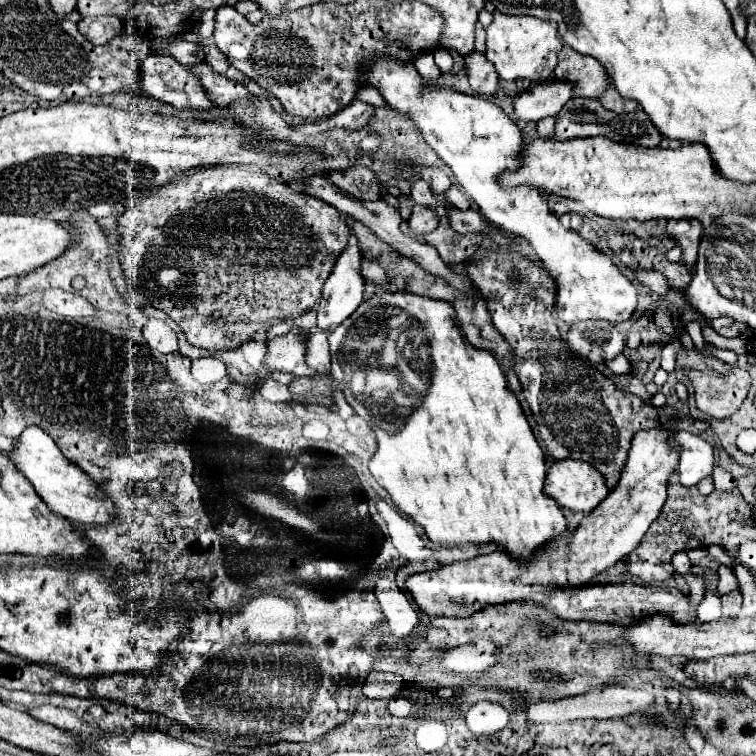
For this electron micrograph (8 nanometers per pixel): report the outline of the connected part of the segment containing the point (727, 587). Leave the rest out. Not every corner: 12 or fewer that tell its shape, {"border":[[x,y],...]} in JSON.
{"border":[[718,566],[718,592],[740,588],[734,570]]}

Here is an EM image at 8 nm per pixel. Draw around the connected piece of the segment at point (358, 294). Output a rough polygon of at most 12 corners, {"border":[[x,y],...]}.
{"border":[[350,242],[336,258],[318,326],[330,330],[364,300],[360,248]]}

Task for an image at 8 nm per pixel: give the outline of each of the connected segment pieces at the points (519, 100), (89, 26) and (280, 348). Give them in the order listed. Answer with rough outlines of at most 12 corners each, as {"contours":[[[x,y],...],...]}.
{"contours":[[[538,82],[512,98],[514,118],[556,116],[572,96],[568,82]],[[116,16],[82,18],[78,30],[92,42],[104,44],[122,28]],[[288,332],[268,344],[266,366],[296,378],[306,364],[308,334]]]}

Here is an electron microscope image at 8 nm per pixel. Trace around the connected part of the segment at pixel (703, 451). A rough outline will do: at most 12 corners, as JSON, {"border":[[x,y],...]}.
{"border":[[680,430],[678,476],[696,486],[714,472],[714,448],[694,432]]}

